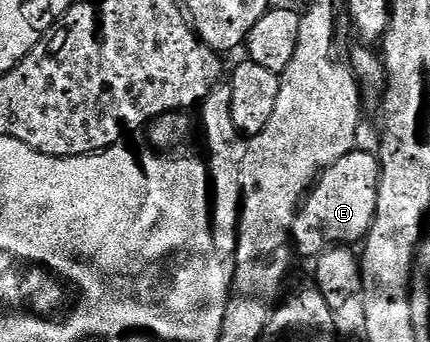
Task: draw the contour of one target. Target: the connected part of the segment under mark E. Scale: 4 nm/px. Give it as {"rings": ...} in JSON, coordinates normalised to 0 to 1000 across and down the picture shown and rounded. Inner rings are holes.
{"rings":[[[833,433],[756,488],[691,614],[677,675],[684,734],[728,760],[753,731],[777,728],[779,713],[837,711],[849,699],[872,643],[884,512],[886,471],[865,436]]]}

